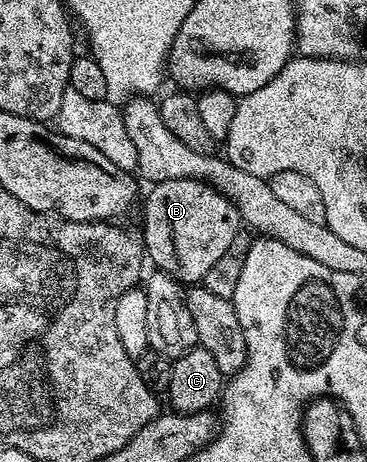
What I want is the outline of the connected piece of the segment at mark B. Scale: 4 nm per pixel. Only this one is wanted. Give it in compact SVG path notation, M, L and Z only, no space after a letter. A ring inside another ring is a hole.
M172 179L171 181L163 181L162 183L154 183L148 188L149 196L144 196L143 207L145 203L145 231L143 230L143 246L147 252L148 258L153 259L152 266L158 271L165 271L169 275L174 275L178 283L182 285L200 284L201 278L207 273L207 269L211 269L211 265L215 265L215 261L219 261L219 257L223 257L223 253L227 253L227 249L231 249L233 244L238 242L240 231L243 231L241 222L241 214L237 206L233 204L223 193L219 193L214 189L211 183L203 183L199 179Z

